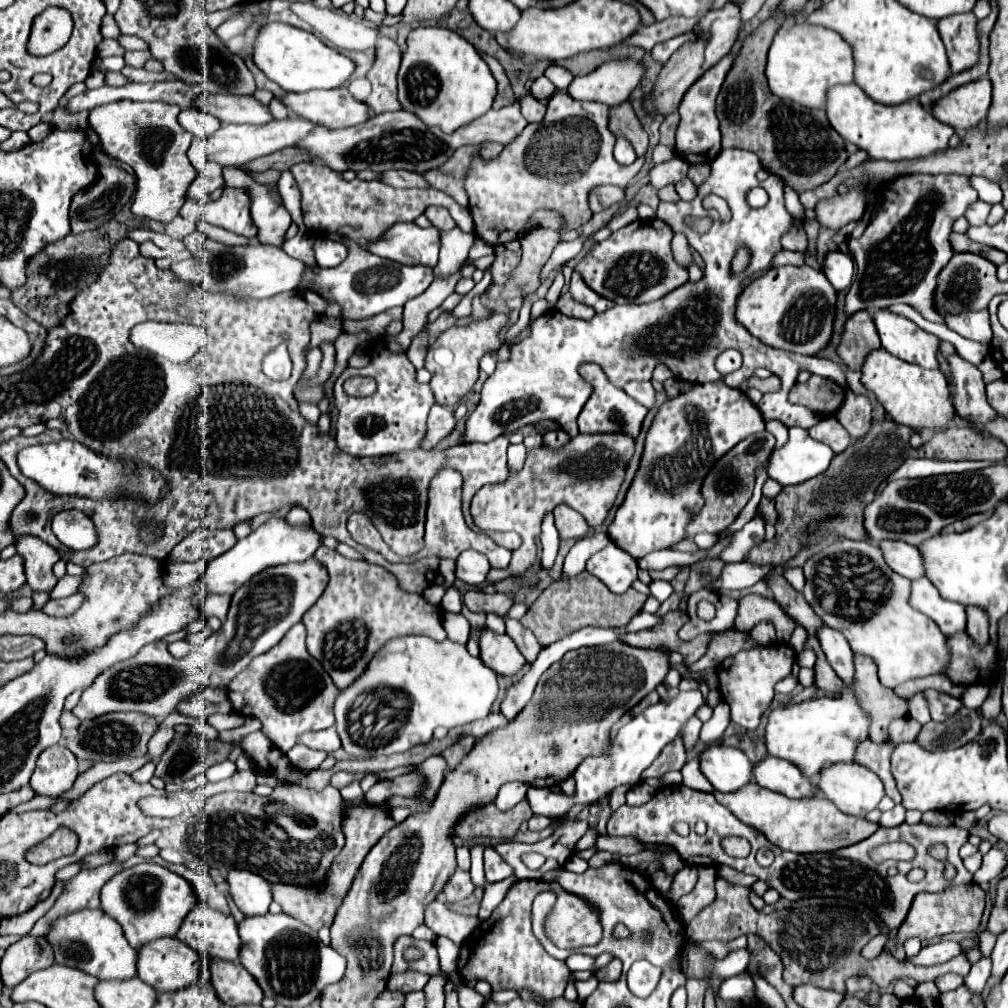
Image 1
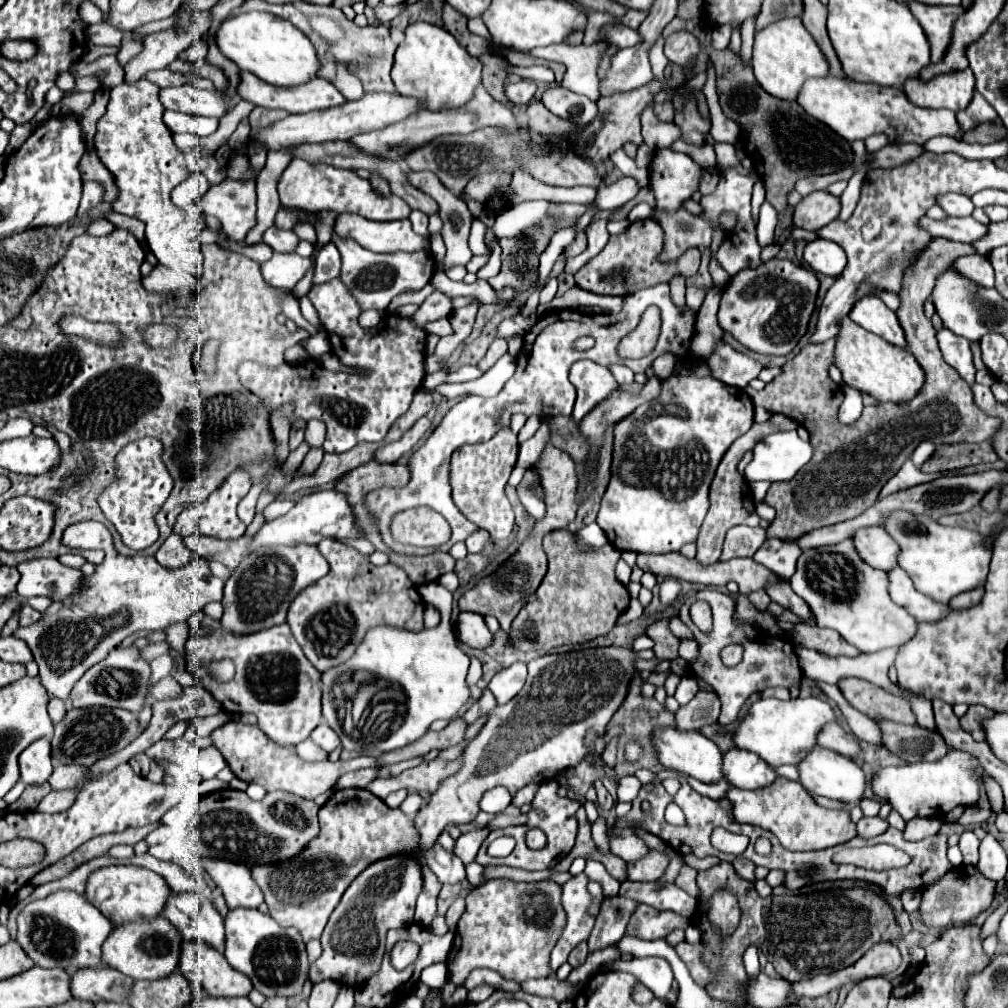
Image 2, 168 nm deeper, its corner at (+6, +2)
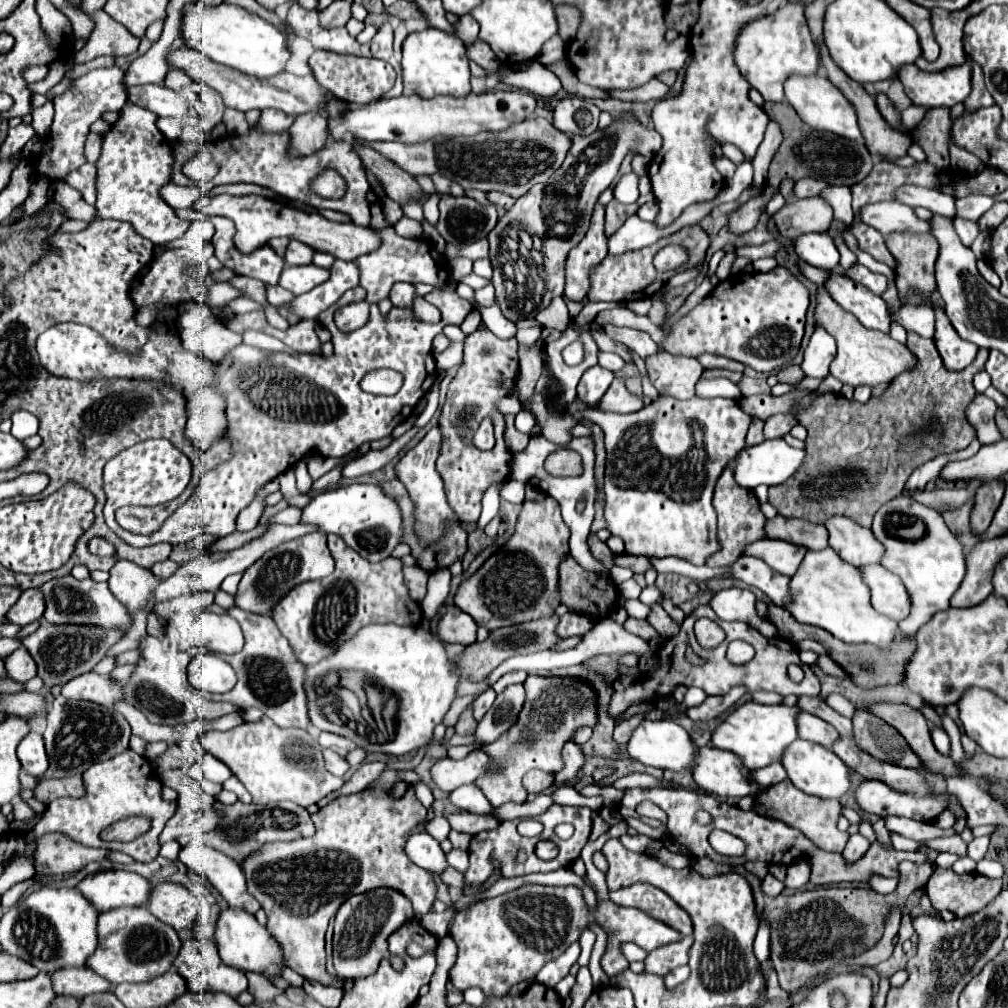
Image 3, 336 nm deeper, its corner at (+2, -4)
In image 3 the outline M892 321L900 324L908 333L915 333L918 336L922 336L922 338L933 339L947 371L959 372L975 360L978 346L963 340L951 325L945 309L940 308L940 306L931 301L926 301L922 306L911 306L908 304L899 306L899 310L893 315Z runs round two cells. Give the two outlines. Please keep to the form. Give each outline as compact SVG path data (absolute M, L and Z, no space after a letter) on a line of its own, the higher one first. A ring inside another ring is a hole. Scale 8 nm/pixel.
M926 301L926 306L931 307L935 313L936 328L933 341L941 355L941 361L947 371L959 372L969 366L978 352L978 346L963 340L946 316L944 308L940 308L931 301Z
M899 306L892 317L894 323L900 324L908 333L915 333L922 338L933 339L936 328L935 313L926 306Z

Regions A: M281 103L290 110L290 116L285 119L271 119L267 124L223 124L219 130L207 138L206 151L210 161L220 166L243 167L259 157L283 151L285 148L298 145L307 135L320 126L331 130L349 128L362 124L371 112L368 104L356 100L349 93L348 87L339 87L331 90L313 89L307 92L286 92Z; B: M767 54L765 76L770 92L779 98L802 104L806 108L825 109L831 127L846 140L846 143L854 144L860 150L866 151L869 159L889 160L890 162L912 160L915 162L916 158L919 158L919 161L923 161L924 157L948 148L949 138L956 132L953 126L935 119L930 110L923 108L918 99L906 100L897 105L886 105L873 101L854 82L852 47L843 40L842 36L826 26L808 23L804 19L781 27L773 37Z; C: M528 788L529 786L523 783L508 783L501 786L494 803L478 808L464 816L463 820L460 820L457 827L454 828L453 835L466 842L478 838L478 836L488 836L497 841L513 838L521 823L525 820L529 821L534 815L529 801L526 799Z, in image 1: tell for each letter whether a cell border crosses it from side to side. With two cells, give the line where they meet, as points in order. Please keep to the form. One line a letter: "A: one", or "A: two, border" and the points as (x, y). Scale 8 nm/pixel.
A: two, border (291, 114), (305, 117), (321, 125)
B: two, border (853, 82), (835, 84), (830, 87), (825, 92), (824, 108)
C: two, border (525, 799), (521, 799), (512, 808), (505, 811), (498, 809), (494, 803)

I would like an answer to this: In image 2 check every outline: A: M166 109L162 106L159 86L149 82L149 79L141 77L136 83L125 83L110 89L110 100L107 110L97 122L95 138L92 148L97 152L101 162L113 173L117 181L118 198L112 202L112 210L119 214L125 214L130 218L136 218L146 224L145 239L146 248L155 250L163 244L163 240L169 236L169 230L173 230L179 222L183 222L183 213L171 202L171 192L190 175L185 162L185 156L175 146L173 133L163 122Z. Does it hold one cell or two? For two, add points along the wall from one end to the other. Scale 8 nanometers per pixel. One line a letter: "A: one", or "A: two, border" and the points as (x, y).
A: one

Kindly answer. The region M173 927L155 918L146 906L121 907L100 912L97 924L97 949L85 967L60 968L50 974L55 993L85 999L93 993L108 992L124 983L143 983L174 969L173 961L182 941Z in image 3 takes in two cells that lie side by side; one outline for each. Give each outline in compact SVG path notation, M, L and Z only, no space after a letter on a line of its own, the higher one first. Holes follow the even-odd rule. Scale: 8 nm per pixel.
M146 906L121 907L100 912L97 924L97 949L89 956L86 966L105 978L112 989L118 984L143 983L174 969L173 961L182 941L173 927L155 918Z
M60 968L50 974L52 987L55 993L62 996L73 996L73 999L85 999L93 993L108 992L112 985L93 972L91 968Z

